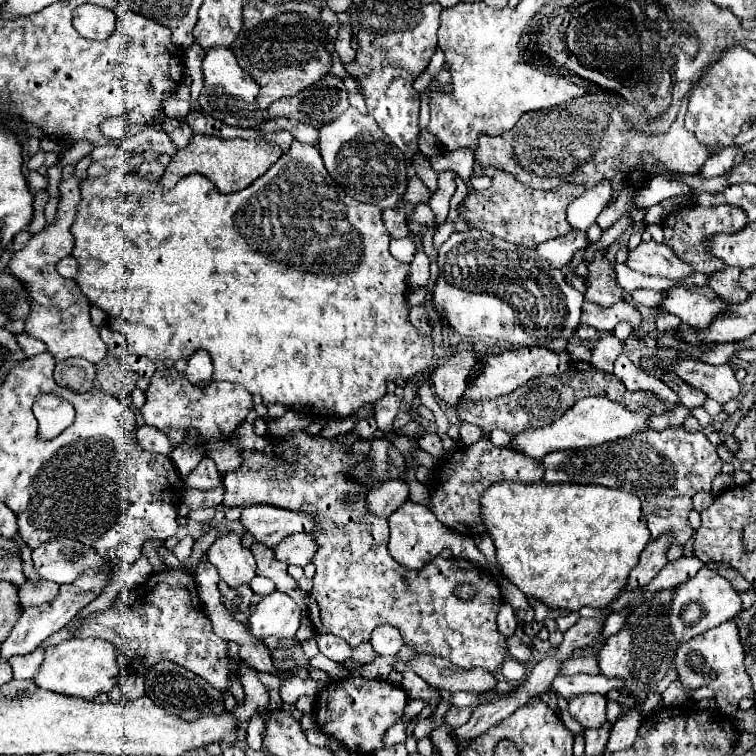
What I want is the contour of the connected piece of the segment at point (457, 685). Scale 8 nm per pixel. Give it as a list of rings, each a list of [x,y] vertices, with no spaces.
[[[415,654],[409,663],[397,660],[393,669],[401,673],[411,669],[431,686],[439,688],[439,692],[443,692],[441,704],[429,716],[429,720],[435,724],[445,722],[445,714],[451,708],[449,698],[453,692],[489,692],[497,684],[497,678],[493,674],[485,674],[485,670],[457,670],[457,666],[449,664],[449,660],[429,654]]]

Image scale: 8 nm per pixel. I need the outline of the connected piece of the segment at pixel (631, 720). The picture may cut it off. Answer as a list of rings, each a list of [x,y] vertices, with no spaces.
[[[637,708],[637,710],[631,710],[625,716],[615,720],[615,724],[611,726],[613,730],[609,734],[609,740],[607,740],[607,750],[609,752],[625,750],[625,748],[629,748],[635,742],[639,726],[641,726],[641,720],[643,720],[643,716],[639,712],[641,710]]]

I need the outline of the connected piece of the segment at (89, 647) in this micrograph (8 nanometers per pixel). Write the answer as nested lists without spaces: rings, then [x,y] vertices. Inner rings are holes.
[[[69,638],[45,650],[45,662],[39,668],[35,682],[45,690],[93,700],[103,692],[111,692],[119,684],[119,674],[119,654],[111,642],[101,638]]]

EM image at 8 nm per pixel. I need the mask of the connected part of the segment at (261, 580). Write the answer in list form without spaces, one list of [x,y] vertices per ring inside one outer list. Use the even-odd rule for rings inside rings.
[[[256,575],[250,582],[250,587],[255,594],[266,596],[275,590],[275,584],[269,578]]]

